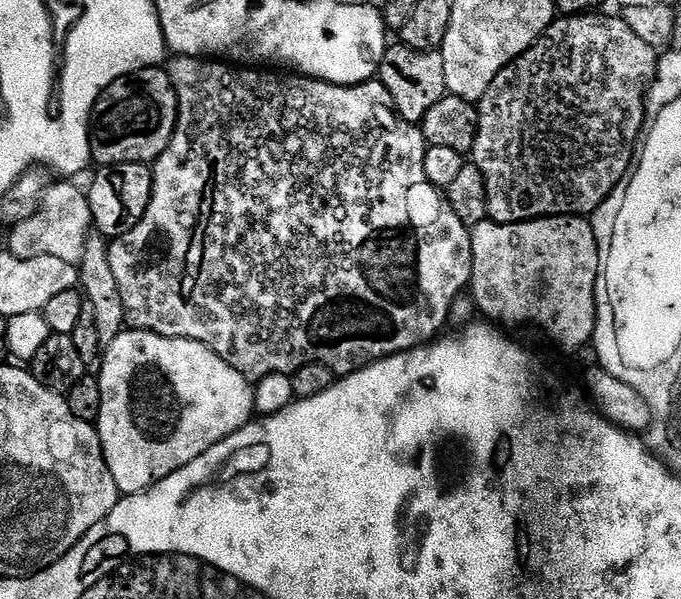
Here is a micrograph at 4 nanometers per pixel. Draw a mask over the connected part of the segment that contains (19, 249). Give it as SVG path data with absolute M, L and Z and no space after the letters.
M53 183L45 191L40 209L30 218L11 225L7 251L20 260L34 260L53 256L70 266L79 265L83 256L83 244L93 227L87 195L75 188L75 183Z

